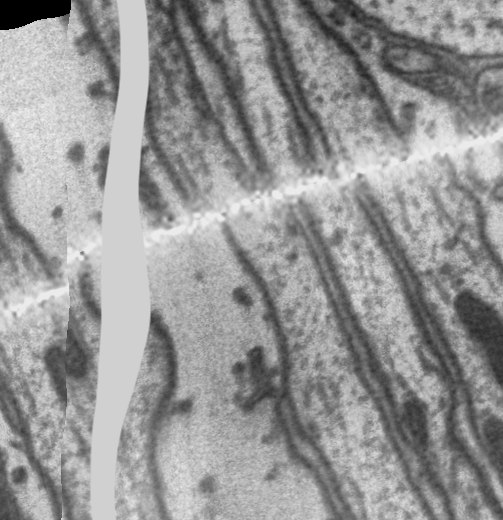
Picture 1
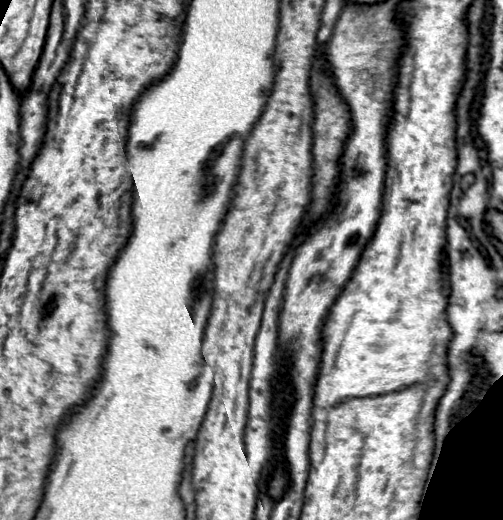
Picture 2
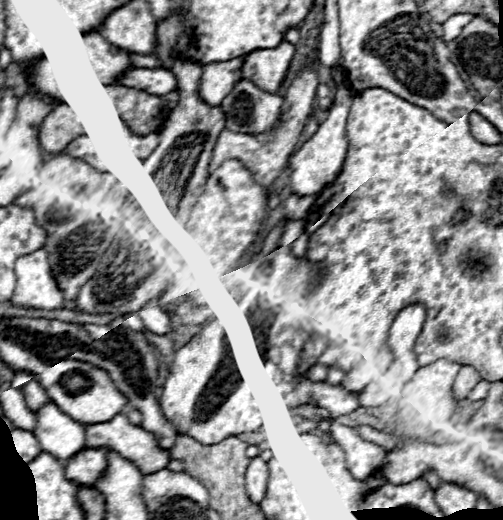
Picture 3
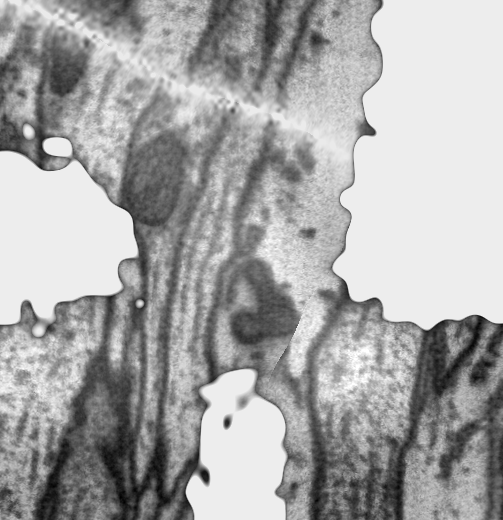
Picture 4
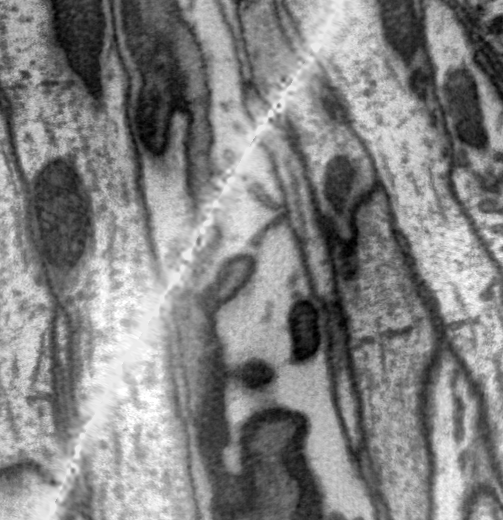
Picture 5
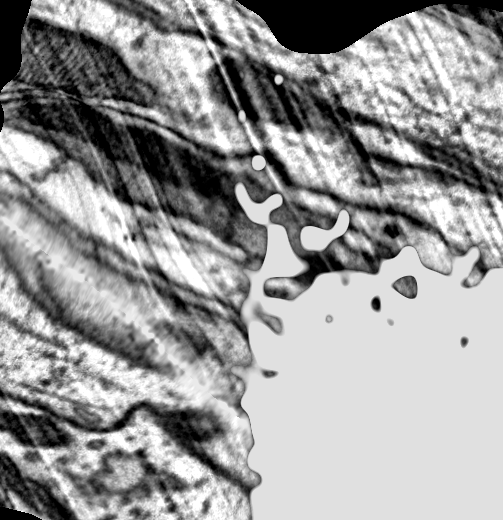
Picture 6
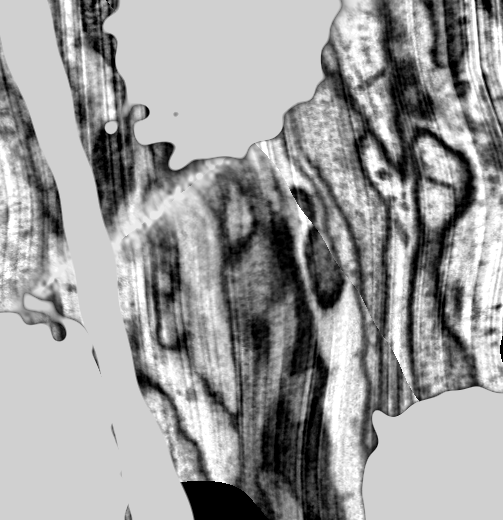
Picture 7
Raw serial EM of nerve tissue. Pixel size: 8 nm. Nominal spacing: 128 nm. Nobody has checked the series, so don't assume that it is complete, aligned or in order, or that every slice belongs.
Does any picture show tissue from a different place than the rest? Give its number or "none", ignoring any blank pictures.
3

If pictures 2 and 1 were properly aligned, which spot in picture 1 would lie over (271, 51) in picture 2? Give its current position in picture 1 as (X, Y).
(95, 44)

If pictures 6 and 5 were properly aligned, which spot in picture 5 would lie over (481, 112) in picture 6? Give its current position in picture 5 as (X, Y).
(13, 412)

